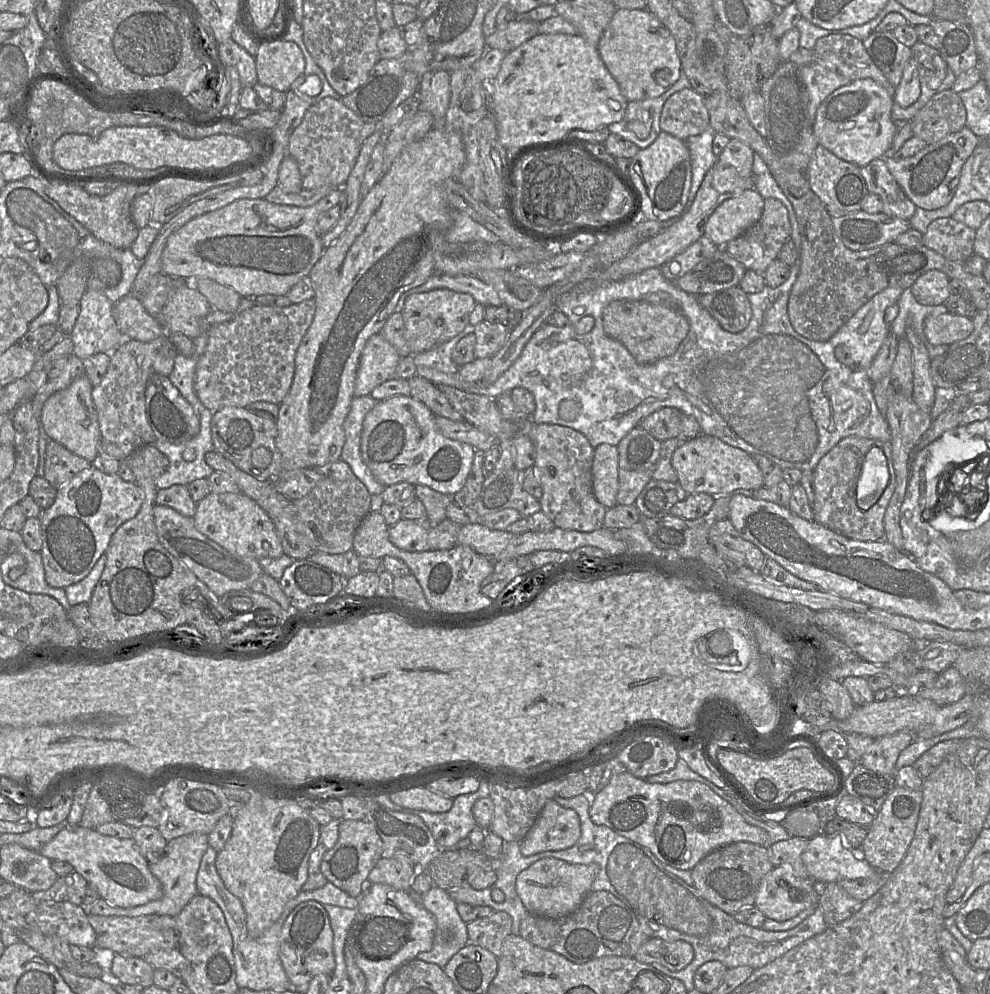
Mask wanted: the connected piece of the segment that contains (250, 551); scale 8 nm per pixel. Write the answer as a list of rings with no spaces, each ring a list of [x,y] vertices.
[[[210,493],[196,505],[195,527],[232,554],[278,558],[284,554],[276,528],[267,513],[251,498],[238,493]]]

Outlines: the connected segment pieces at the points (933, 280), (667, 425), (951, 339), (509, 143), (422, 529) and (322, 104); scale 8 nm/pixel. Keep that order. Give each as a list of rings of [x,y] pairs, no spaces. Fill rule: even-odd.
[[[930,270],[921,275],[912,285],[914,298],[923,305],[944,304],[950,295],[950,278],[940,270]]]
[[[663,407],[642,419],[638,426],[663,442],[680,435],[682,415],[675,407]]]
[[[950,312],[930,315],[924,321],[924,334],[932,345],[951,345],[967,338],[974,330],[972,318]]]
[[[537,34],[502,61],[496,78],[487,86],[489,111],[493,114],[498,138],[509,153],[543,142],[557,141],[573,130],[595,131],[624,119],[628,100],[605,66],[598,46],[589,44],[579,34]]]
[[[400,519],[395,525],[389,527],[389,539],[401,550],[427,551],[430,549],[428,533],[431,525],[428,519],[423,521]]]
[[[325,97],[309,107],[288,145],[288,154],[298,164],[303,189],[326,185],[341,188],[346,183],[361,150],[363,125],[364,122],[340,100]]]

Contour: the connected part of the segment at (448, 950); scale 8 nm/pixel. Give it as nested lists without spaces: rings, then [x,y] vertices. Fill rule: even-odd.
[[[433,885],[421,896],[422,906],[435,917],[436,930],[432,949],[419,953],[416,958],[443,969],[450,959],[468,944],[467,923],[461,919],[457,903],[447,891]]]

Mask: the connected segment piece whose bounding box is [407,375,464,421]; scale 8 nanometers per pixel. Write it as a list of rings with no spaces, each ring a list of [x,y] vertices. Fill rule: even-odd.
[[[415,375],[407,380],[410,386],[410,397],[423,403],[435,416],[441,416],[452,421],[464,421],[439,390],[430,381]]]

